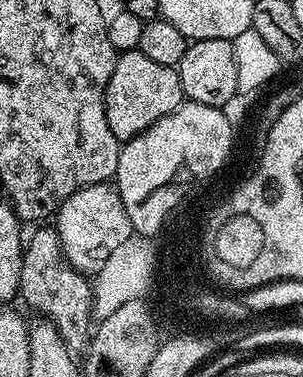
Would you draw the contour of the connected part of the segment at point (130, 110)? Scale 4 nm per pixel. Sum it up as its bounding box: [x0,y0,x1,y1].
[103,49,185,141]

